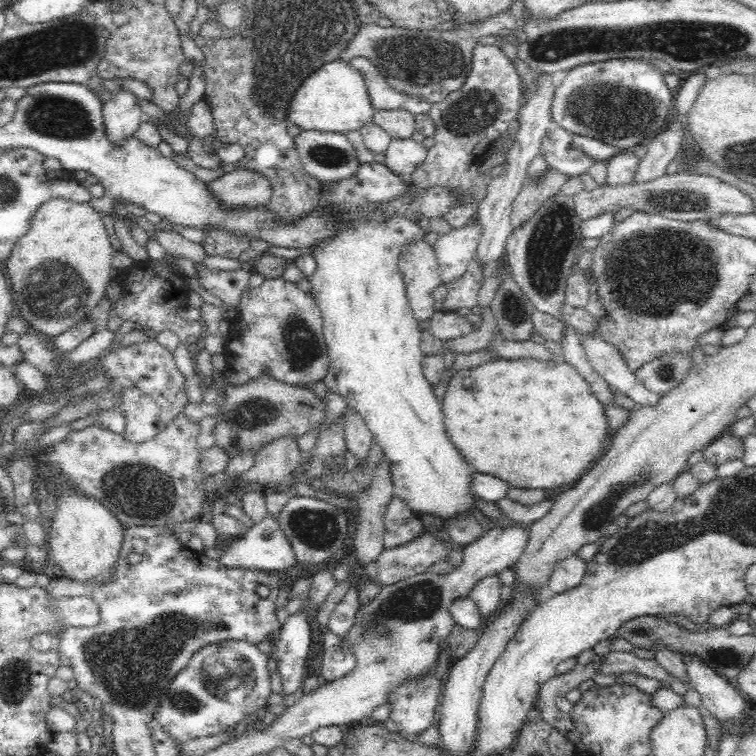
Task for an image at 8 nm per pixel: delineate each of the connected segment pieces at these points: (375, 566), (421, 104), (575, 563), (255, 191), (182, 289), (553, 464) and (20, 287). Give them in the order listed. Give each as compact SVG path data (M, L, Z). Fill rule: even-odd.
M425 530L425 534L413 542L386 549L374 563L362 570L364 577L381 587L391 586L416 574L423 574L434 563L447 560L448 551L438 536Z
M352 58L348 65L362 74L374 110L406 110L413 115L430 111L431 105L428 101L420 97L404 97L396 93L396 90L386 83L386 78L382 77L382 74L368 59Z
M572 554L558 562L550 576L548 588L558 594L573 590L582 583L586 570L587 563L577 554Z
M235 169L206 185L222 205L230 207L263 205L272 196L270 181L256 170Z
M149 257L142 262L133 261L128 271L120 269L120 276L112 280L121 286L115 312L122 320L131 320L150 334L170 330L179 336L180 343L188 346L201 342L206 331L199 320L190 321L179 316L181 310L187 306L189 288L183 272L175 267L176 263L166 258L160 261Z
M530 357L512 360L502 358L486 361L473 369L456 370L448 383L447 391L441 402L441 409L444 415L446 435L458 447L458 452L462 453L466 457L466 461L470 462L470 466L476 468L476 472L498 476L498 478L506 480L511 487L525 489L546 489L554 488L561 484L573 484L606 451L611 442L610 436L613 432L608 428L604 404L594 396L592 389L590 389L590 383L586 382L586 379L578 373L574 366L564 360L543 361Z
M55 197L41 204L31 218L28 232L14 243L10 258L5 262L12 284L11 293L15 307L13 316L27 321L44 339L66 332L77 321L92 315L94 308L106 297L114 252L102 216L89 203Z

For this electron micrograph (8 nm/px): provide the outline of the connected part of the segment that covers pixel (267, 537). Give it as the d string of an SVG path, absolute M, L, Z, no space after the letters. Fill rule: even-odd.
M267 515L261 522L254 523L243 536L230 540L228 545L221 546L219 549L218 553L222 553L220 564L228 568L258 569L274 573L288 572L299 565L291 543L280 529L280 523L275 516Z

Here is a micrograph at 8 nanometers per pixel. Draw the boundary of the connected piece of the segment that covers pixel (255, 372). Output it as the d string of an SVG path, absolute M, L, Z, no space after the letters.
M283 277L264 279L256 288L246 286L238 302L240 316L233 320L228 334L225 356L225 369L229 384L240 386L252 378L269 372L274 380L290 385L302 385L323 380L330 364L328 347L323 335L323 318L315 298L300 290L296 283L285 280Z

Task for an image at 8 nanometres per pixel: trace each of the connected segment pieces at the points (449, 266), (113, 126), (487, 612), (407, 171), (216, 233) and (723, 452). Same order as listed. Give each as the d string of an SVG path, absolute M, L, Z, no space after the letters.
M476 222L441 234L433 246L439 262L441 284L446 285L466 272L479 245L481 226Z
M118 91L103 104L103 125L107 140L120 146L136 134L142 120L138 96L128 91Z
M498 575L485 577L470 592L469 597L478 605L484 621L493 619L500 611L507 593L502 590Z
M412 138L392 139L383 155L386 157L384 165L394 175L411 176L426 159L427 149Z
M212 228L206 232L205 240L202 243L206 256L223 256L237 258L241 252L250 250L250 243L243 236L232 236L229 232Z
M728 429L703 448L703 460L719 467L728 460L742 459L744 456L744 439L728 433Z

